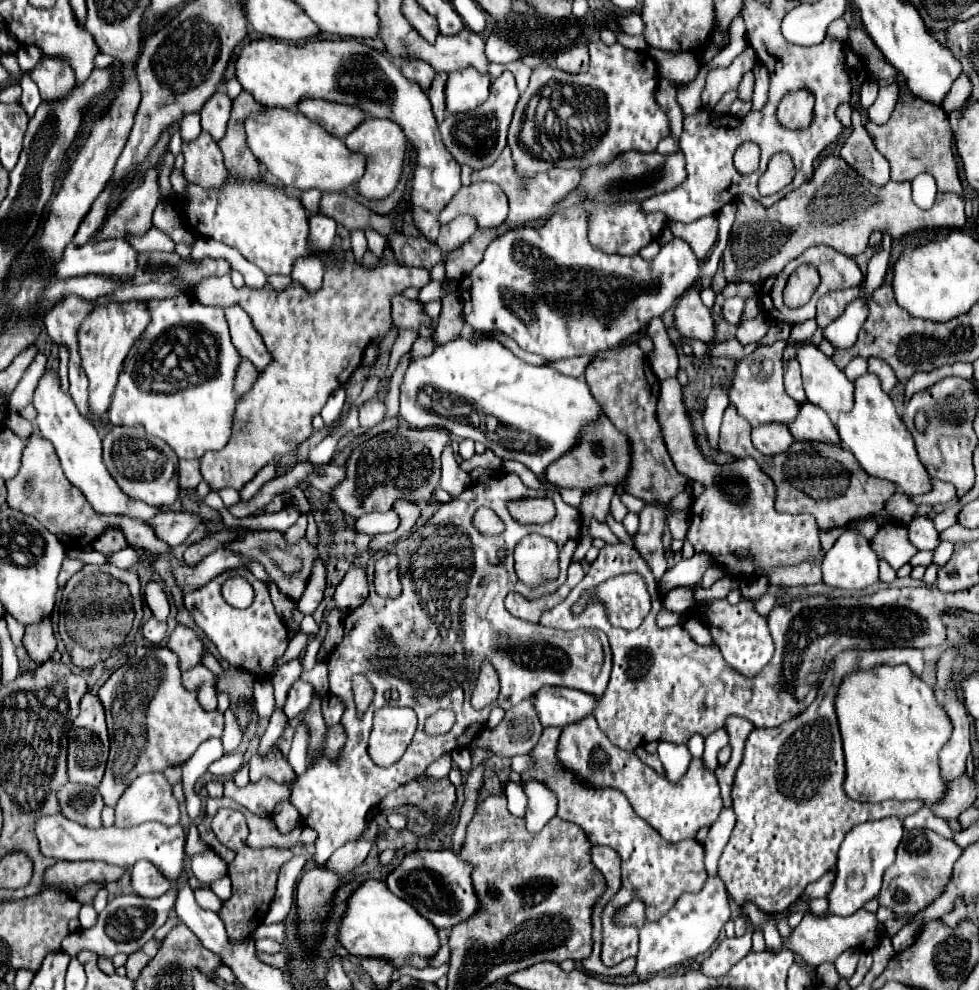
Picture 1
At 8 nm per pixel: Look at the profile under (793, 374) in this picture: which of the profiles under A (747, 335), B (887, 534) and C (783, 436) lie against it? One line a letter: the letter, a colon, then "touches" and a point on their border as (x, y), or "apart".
A: apart
B: apart
C: apart

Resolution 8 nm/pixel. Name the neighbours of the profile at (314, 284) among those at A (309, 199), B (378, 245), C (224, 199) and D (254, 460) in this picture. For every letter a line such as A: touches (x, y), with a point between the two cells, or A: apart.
A: apart
B: apart
C: touches (300, 258)
D: touches (306, 289)

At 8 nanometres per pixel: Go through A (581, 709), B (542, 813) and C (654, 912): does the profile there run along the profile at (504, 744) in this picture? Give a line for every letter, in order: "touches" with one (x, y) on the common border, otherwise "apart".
A: touches (536, 712)
B: apart
C: touches (538, 740)

